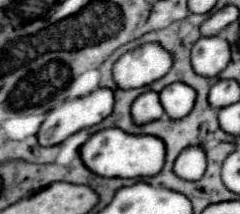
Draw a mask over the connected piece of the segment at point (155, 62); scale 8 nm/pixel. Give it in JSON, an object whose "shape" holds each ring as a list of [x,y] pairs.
{"shape":[[[144,44],[126,52],[112,68],[118,88],[144,88],[160,80],[172,66],[172,56],[160,44]]]}

